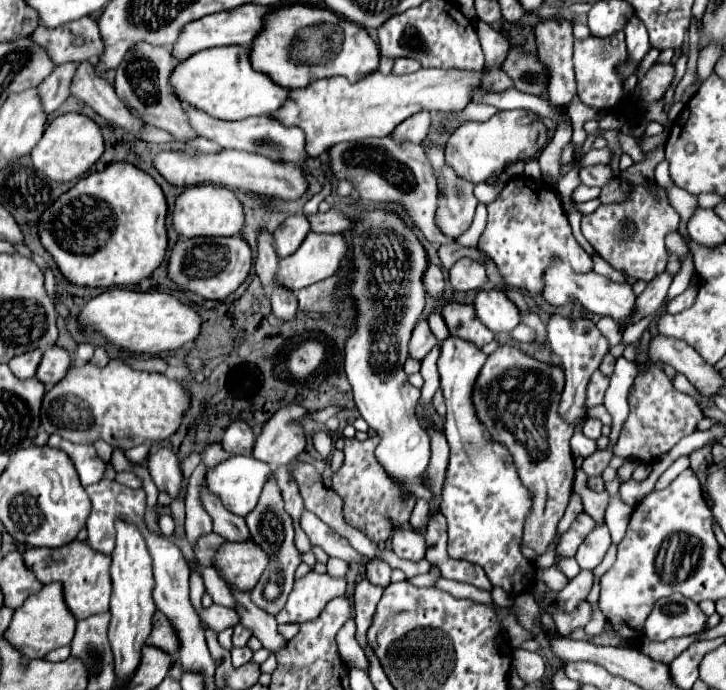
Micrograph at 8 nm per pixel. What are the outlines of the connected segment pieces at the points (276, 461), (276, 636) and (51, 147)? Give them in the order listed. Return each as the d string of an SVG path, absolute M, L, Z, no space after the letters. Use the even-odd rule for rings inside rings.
M301 405L279 407L257 435L253 457L269 463L271 467L287 465L297 457L305 449L305 429L299 423L305 413L307 409Z
M233 589L233 595L237 599L237 613L241 615L241 623L245 627L251 627L253 635L263 643L263 647L269 649L271 653L279 653L281 649L285 649L287 639L277 631L275 617L271 617L267 611L259 609L249 599L249 593Z
M65 113L65 115L55 117L47 125L37 147L33 147L33 151L31 151L33 165L39 171L43 171L49 179L61 181L61 183L83 177L101 155L103 155L101 129L93 119L89 119L87 115L81 115L81 113Z

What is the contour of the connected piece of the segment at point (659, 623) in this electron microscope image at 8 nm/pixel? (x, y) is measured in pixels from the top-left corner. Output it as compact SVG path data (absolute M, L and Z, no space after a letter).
M675 593L671 597L661 599L655 609L651 611L651 615L647 617L645 623L645 637L651 641L667 641L671 637L685 637L685 635L695 635L705 631L707 627L707 615L699 609L697 603L693 603L691 599L685 599L683 595Z

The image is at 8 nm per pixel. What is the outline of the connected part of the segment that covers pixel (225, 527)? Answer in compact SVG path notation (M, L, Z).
M207 489L201 491L201 501L213 519L213 533L221 535L227 541L251 541L251 533L247 531L243 517L231 515L231 511L227 511L223 503L215 499L215 495L207 495Z

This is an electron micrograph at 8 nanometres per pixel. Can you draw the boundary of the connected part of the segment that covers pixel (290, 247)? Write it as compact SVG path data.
M291 215L287 217L273 233L273 247L277 257L287 257L297 251L297 247L307 237L309 227L303 215Z

